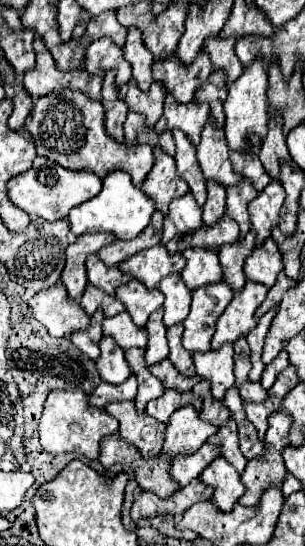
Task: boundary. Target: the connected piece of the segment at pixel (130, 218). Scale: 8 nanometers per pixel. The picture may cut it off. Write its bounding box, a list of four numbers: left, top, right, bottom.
[69,170,155,240]

